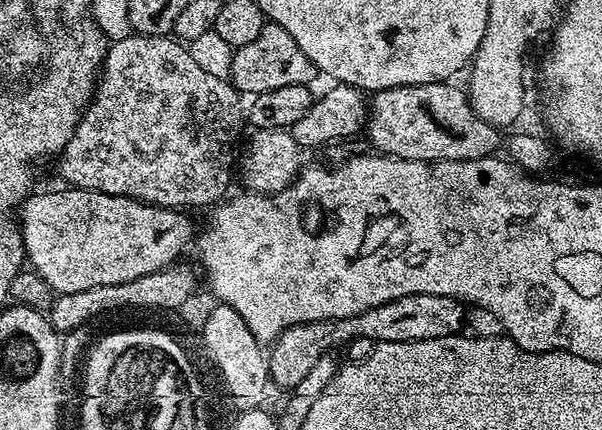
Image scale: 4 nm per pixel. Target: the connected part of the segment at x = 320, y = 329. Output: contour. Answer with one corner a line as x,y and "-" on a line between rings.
408,294
348,318
293,324
290,328
285,328
268,348
273,387
283,390
294,388
296,382
300,382
300,378
312,370
312,366
325,352
341,349
341,344
350,344
353,340
370,340
369,342
383,344
457,336
463,331
462,323
466,320
466,312
467,305
461,304
456,298
440,294

